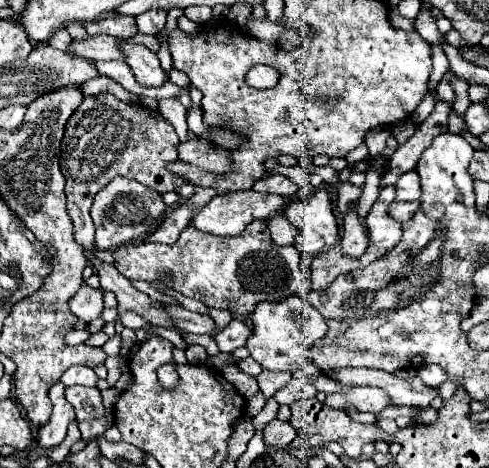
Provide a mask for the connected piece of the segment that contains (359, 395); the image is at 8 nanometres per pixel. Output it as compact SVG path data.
M352 387L340 389L336 393L326 395L326 405L332 409L358 409L380 413L390 405L388 395L378 387Z

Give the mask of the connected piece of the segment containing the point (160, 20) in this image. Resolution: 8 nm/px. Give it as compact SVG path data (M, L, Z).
M146 11L136 17L138 31L146 35L156 35L158 31L162 31L164 23L166 23L166 11Z

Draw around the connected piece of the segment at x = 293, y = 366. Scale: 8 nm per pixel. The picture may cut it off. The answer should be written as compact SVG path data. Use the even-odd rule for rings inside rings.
M290 295L278 303L258 303L256 311L252 313L252 335L248 337L248 351L254 361L258 361L264 369L270 371L296 371L300 369L306 359L310 347L326 335L328 327L324 317L314 309L308 301L302 301L296 295Z

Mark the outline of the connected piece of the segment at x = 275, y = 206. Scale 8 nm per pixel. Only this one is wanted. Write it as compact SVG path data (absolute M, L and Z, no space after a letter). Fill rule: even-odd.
M254 189L250 191L236 191L230 195L216 195L210 199L210 203L206 203L206 207L200 207L194 217L192 217L192 227L202 231L202 233L210 233L210 235L238 235L242 233L244 225L248 225L254 219L268 219L270 215L274 215L274 211L282 209L290 199L280 197L280 195L270 195L270 193L258 193Z

